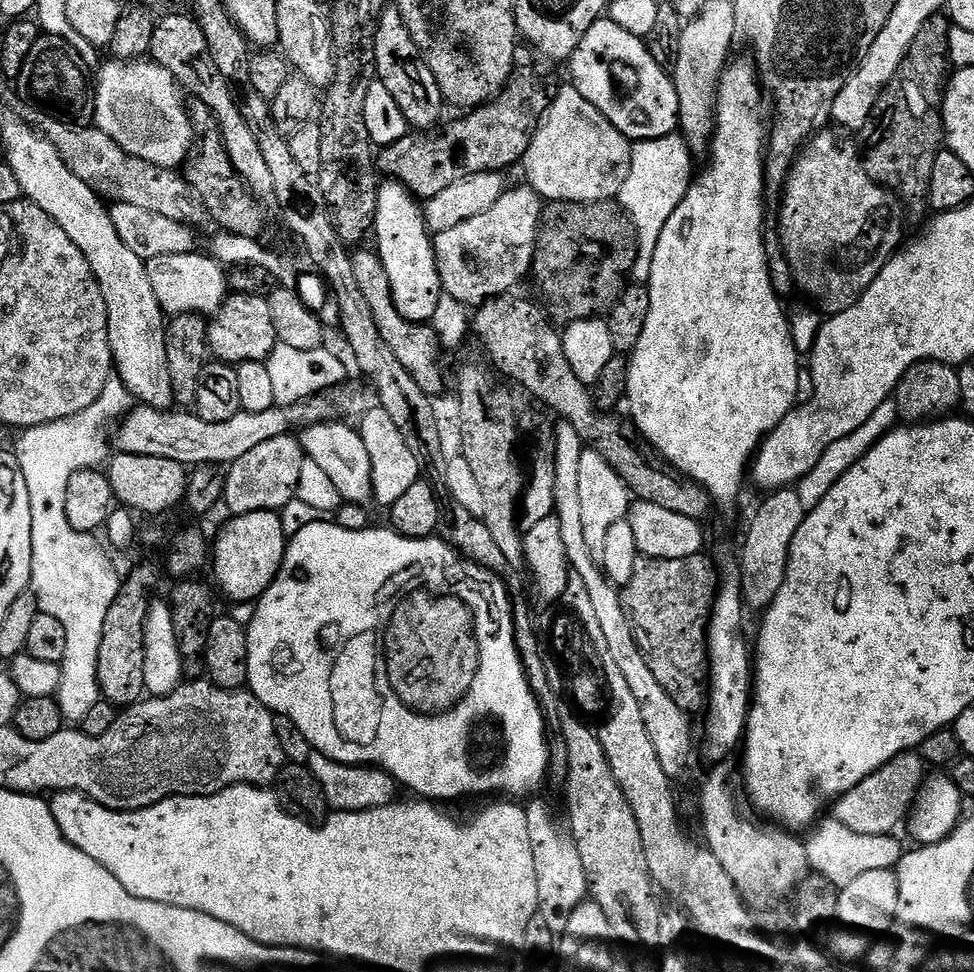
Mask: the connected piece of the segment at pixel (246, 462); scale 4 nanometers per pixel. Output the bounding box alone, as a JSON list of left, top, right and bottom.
[223,434,305,516]

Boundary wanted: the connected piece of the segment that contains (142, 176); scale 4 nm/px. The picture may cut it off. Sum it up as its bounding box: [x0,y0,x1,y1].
[38,115,208,226]

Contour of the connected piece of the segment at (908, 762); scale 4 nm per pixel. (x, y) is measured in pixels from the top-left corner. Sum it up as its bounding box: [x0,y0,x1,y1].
[833,753,926,836]

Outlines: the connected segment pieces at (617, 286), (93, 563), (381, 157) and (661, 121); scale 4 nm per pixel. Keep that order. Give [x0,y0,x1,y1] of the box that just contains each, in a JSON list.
[[530,200,639,326],[14,378,134,722],[374,64,550,202],[570,18,677,142]]

